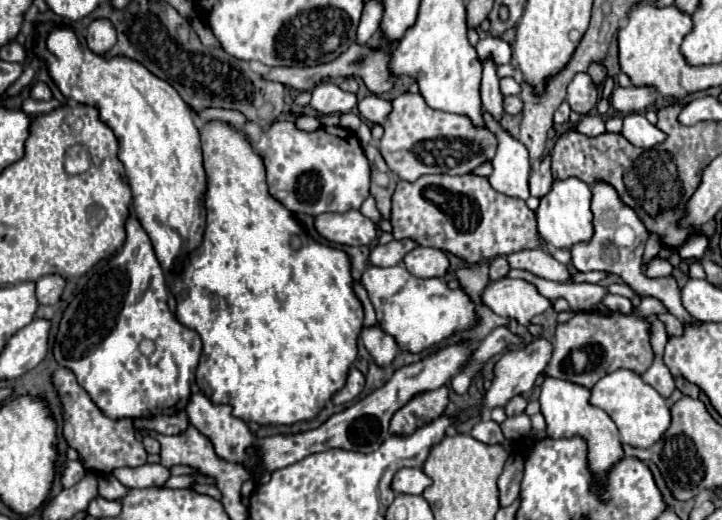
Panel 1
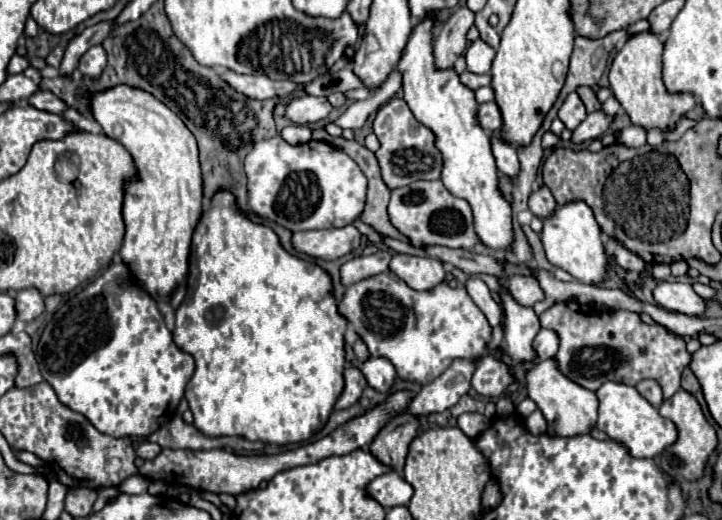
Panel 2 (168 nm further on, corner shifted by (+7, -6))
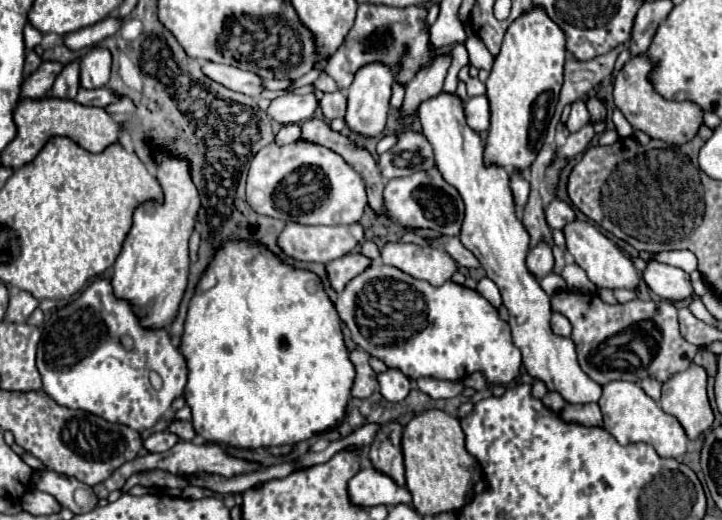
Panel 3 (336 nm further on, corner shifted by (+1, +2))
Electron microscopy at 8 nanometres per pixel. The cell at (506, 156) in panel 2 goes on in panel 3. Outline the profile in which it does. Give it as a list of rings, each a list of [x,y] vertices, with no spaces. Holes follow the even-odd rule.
[[[511,173],[511,181],[509,181],[515,205],[525,207],[527,199],[529,199],[529,181],[525,177],[521,177],[521,173]]]

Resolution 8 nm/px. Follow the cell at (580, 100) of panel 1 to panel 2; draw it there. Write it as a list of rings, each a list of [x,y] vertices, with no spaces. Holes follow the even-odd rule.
[[[575,91],[569,93],[565,103],[559,109],[559,119],[565,123],[567,129],[573,131],[585,117],[587,117],[587,111],[585,111],[585,105],[583,105],[581,97]]]

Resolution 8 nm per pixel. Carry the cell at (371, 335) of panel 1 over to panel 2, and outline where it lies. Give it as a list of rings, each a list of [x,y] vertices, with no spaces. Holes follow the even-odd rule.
[[[369,357],[361,365],[361,373],[373,389],[383,393],[387,393],[395,381],[395,367],[385,357]]]

